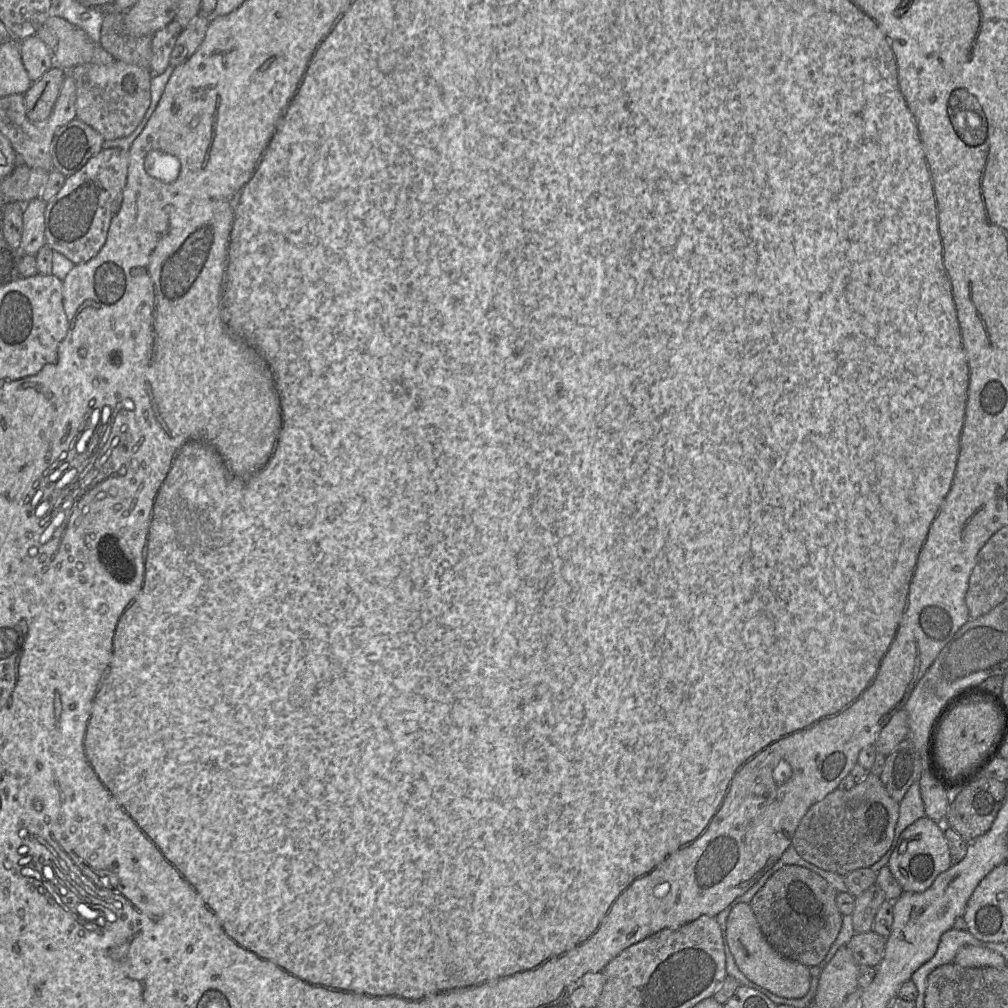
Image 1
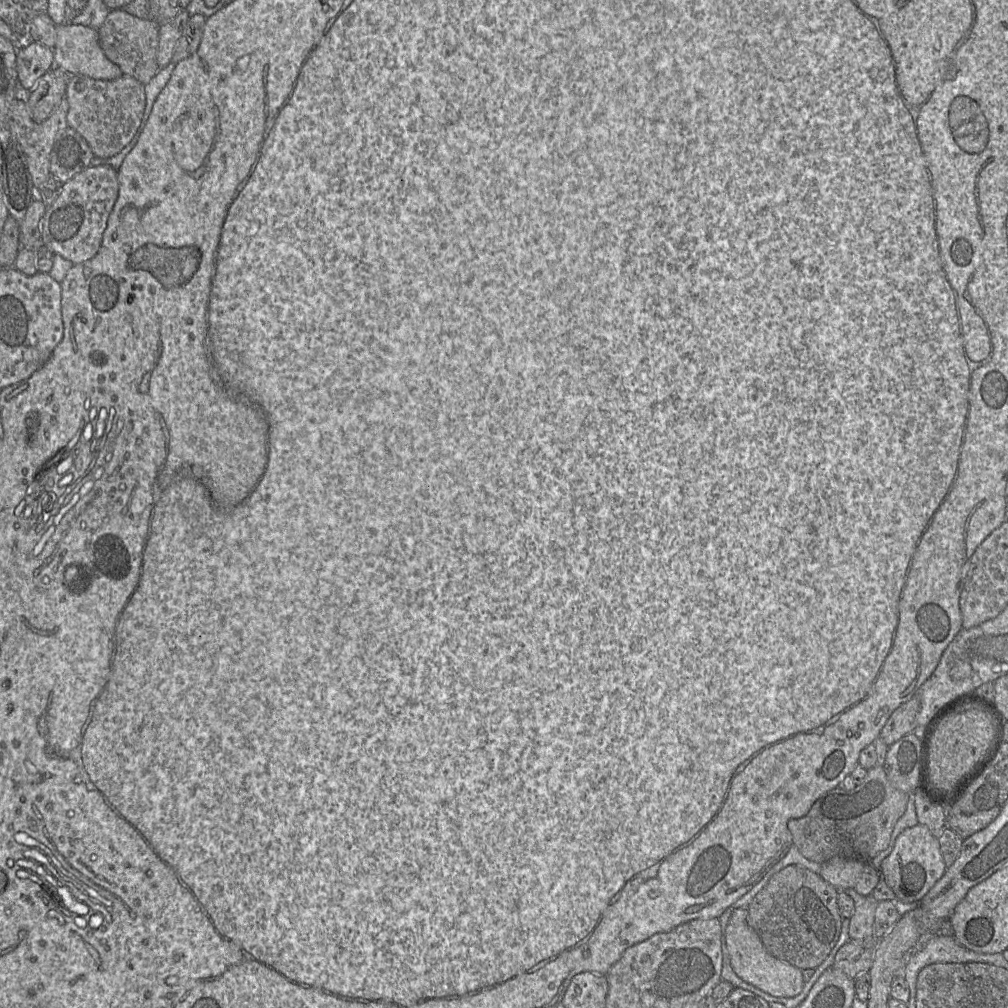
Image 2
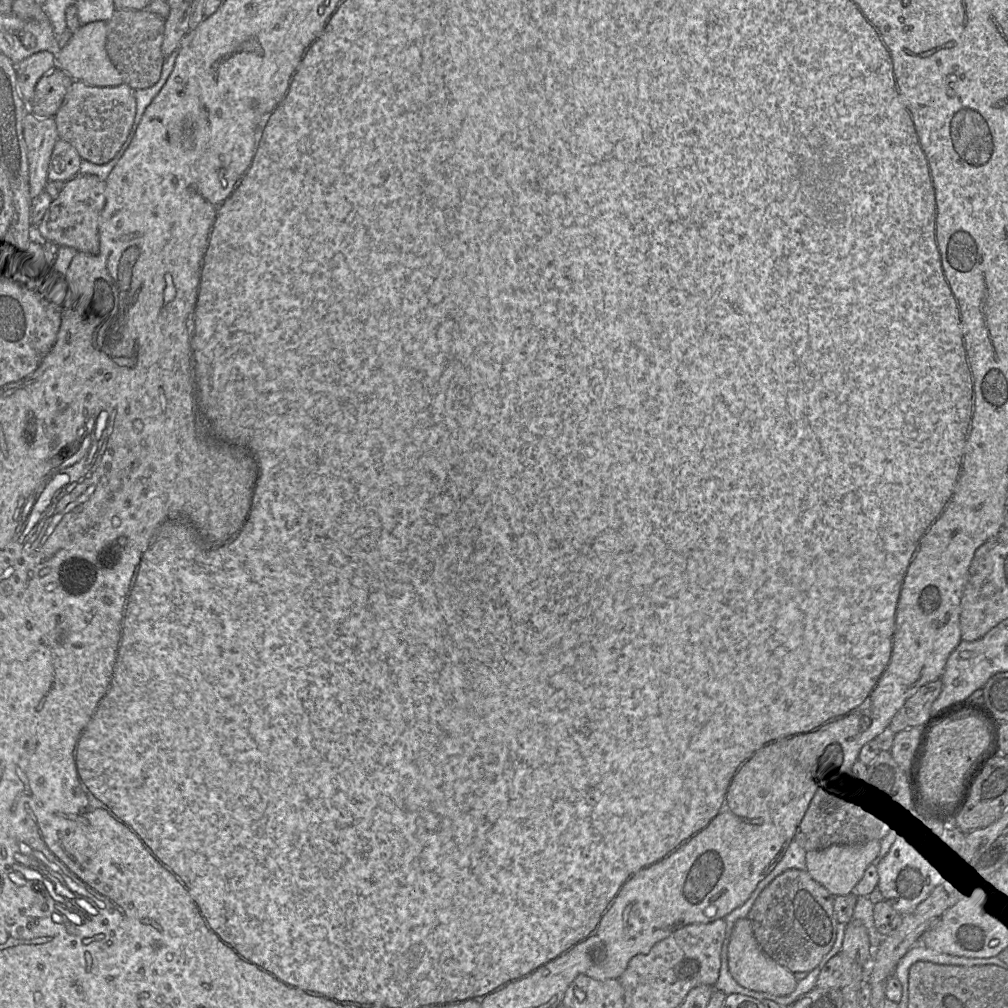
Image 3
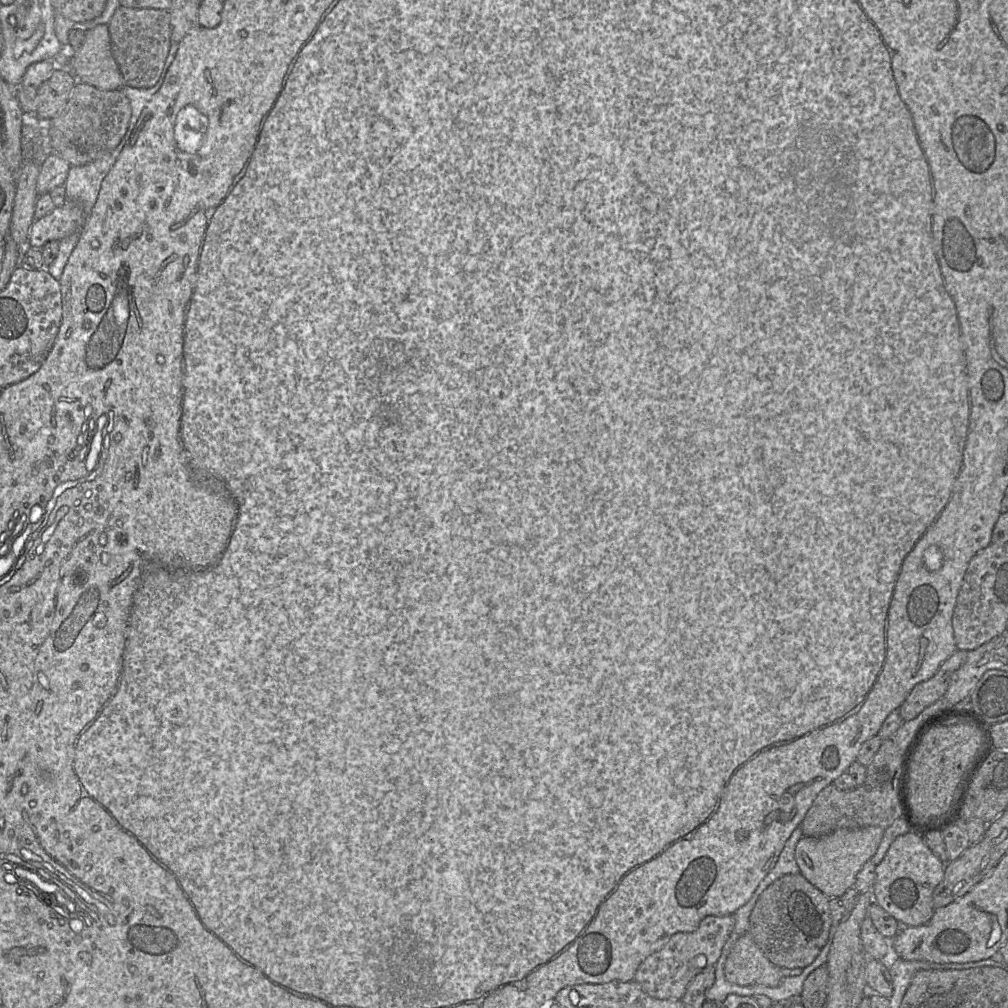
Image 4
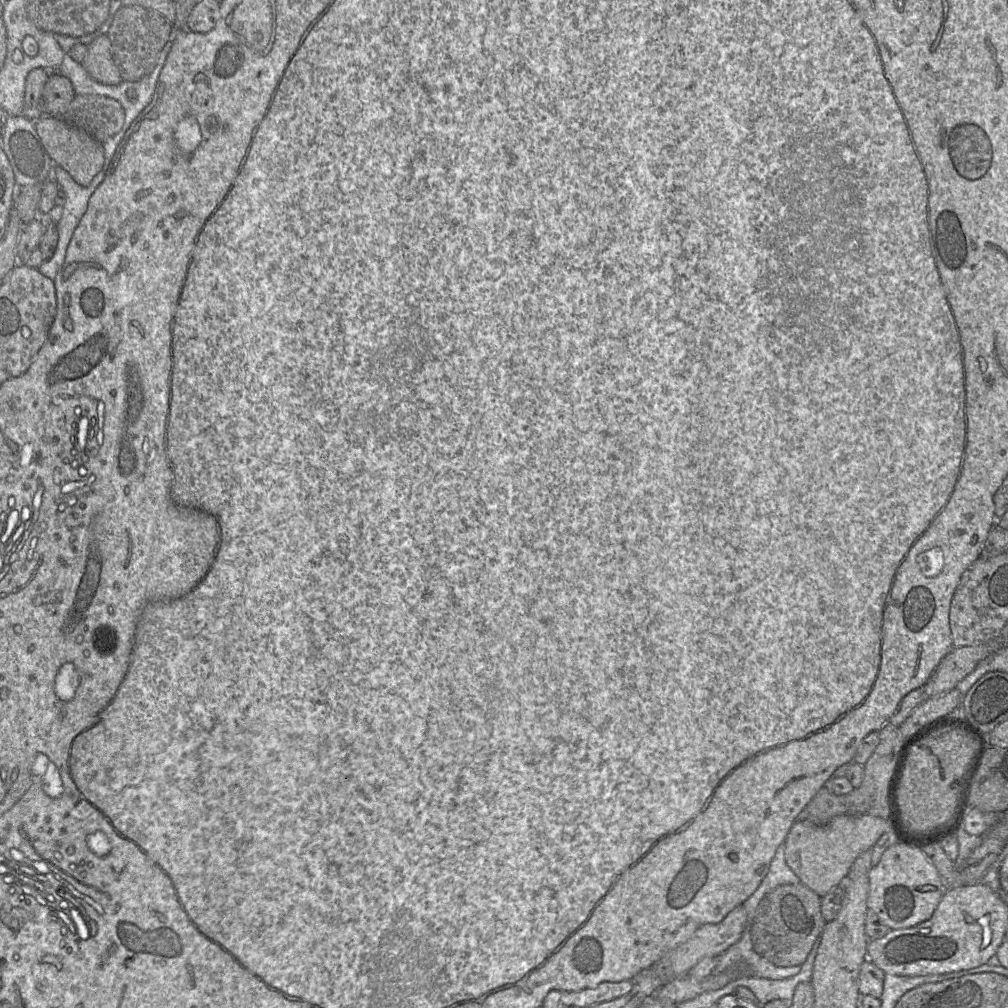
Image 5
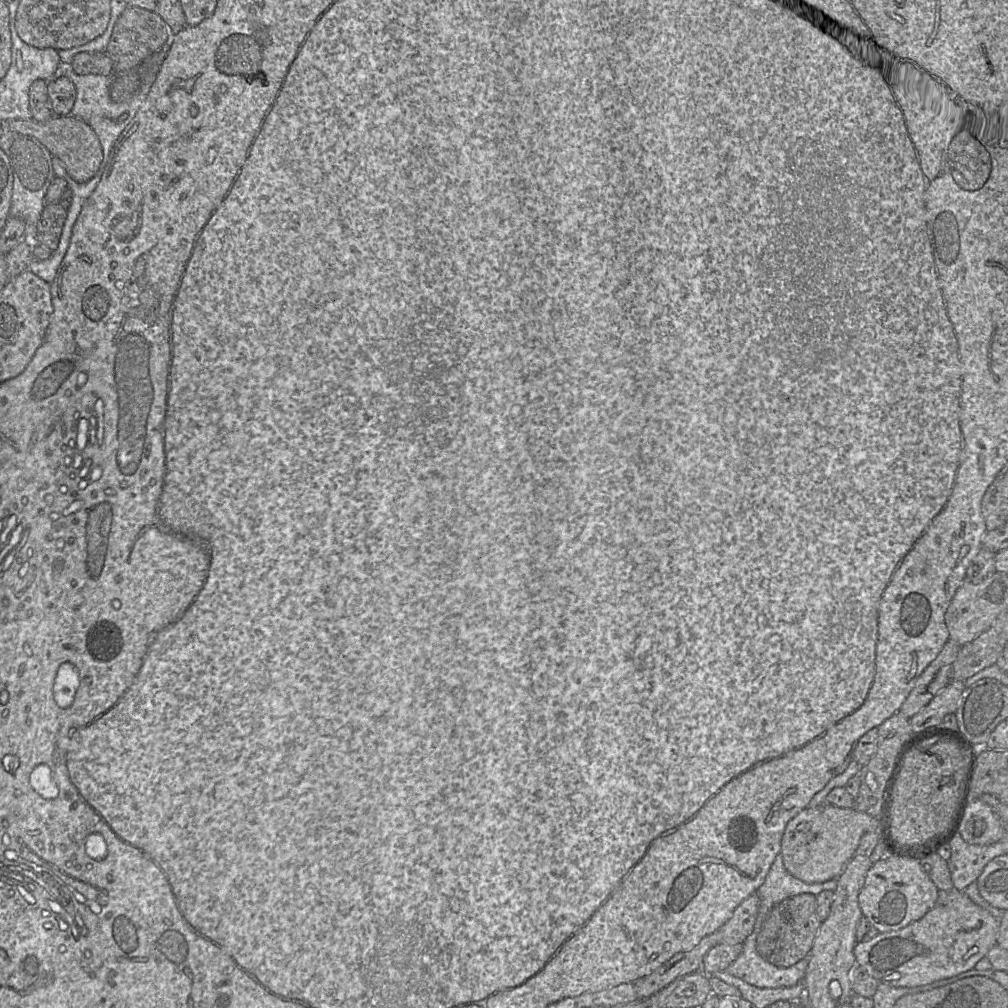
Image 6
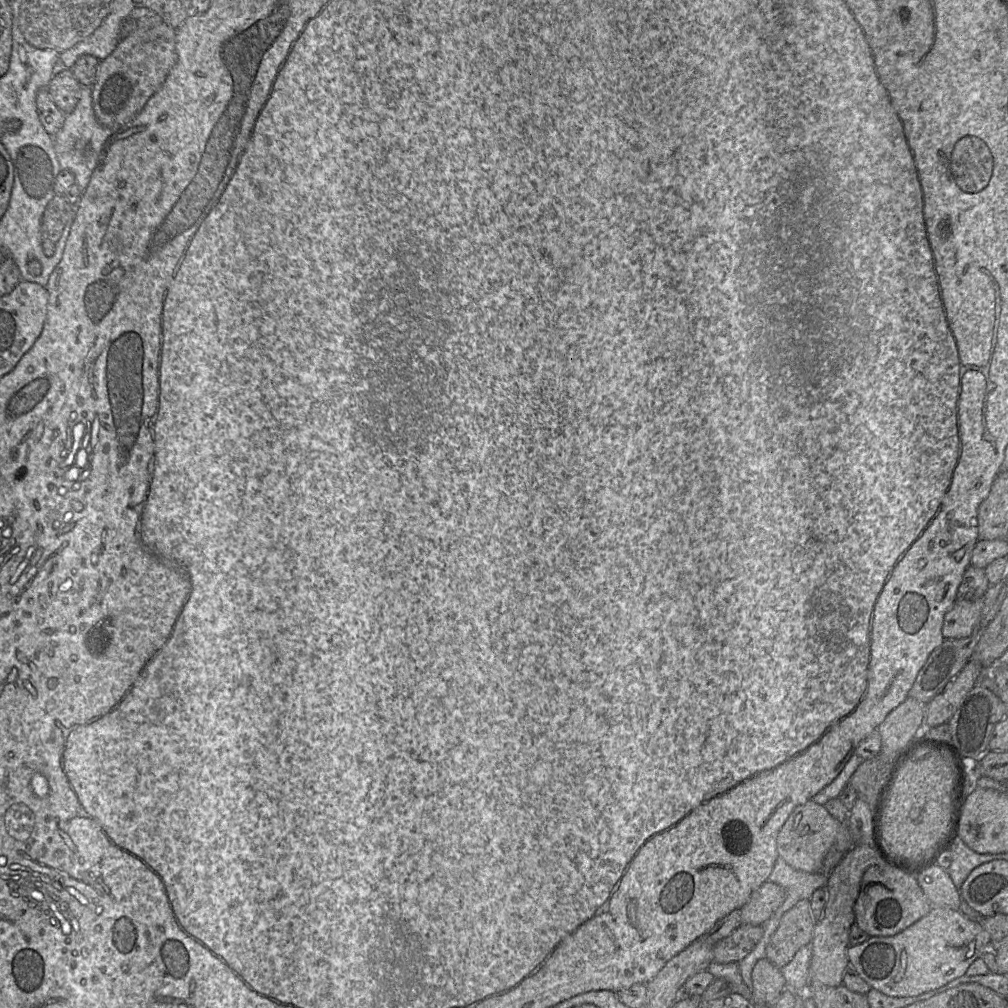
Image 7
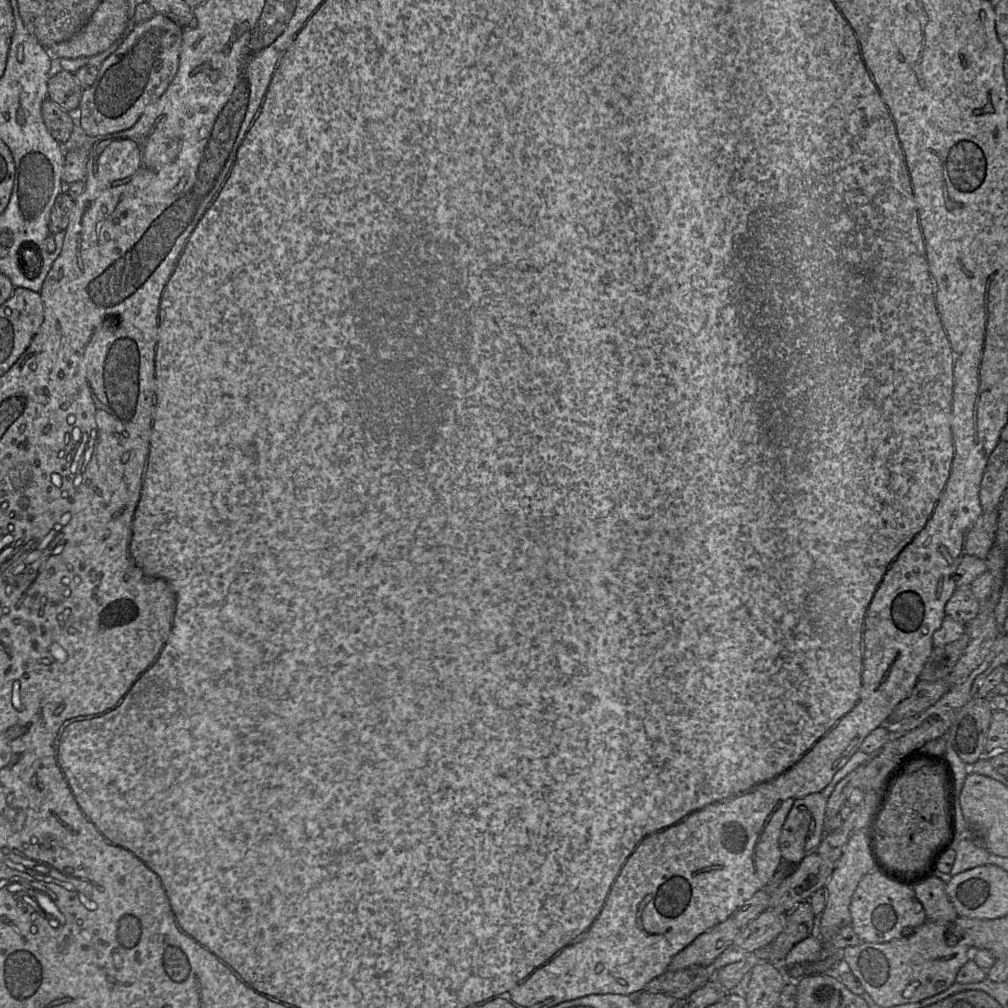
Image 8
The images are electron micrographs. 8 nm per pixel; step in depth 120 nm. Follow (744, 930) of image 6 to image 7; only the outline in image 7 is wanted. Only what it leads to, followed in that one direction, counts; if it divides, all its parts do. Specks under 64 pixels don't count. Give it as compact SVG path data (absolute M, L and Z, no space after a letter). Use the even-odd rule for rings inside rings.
M766 881L741 908L742 924L762 926L786 899L786 891L780 885Z

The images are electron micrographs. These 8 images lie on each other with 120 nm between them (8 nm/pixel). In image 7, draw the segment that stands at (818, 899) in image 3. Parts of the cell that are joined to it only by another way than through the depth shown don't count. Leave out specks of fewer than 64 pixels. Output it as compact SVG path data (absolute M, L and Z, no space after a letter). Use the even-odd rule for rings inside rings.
M800 900L782 916L766 947L766 957L778 968L783 968L800 948L812 941L815 926L811 900Z

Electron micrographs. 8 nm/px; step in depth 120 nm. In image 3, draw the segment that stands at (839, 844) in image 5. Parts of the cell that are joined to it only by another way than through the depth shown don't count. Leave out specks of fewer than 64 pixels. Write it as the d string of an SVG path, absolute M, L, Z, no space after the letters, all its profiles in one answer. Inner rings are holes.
M879 840L855 845L832 845L822 850L808 851L805 856L806 871L833 896L845 896L853 891L867 867L878 856L879 851Z

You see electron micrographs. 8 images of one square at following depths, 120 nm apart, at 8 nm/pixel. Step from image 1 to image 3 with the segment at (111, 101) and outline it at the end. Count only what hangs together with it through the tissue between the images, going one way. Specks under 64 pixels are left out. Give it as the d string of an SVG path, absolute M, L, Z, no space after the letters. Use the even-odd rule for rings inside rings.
M73 81L54 116L59 139L70 143L83 160L106 164L119 152L134 124L134 91L126 83L116 87L97 87Z

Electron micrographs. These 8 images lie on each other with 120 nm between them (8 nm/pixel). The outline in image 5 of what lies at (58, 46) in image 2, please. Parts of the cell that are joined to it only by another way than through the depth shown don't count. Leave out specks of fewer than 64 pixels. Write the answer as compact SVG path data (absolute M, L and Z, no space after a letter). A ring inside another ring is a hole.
M101 35L87 45L87 54L81 64L92 78L102 84L117 85L123 81L114 63L107 35Z

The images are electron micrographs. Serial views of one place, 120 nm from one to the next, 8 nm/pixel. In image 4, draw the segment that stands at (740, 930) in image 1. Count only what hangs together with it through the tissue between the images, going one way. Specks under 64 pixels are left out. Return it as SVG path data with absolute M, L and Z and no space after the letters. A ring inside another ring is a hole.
M747 931L733 945L724 964L728 982L739 986L765 985L776 987L783 976L780 968L772 964L756 945Z

